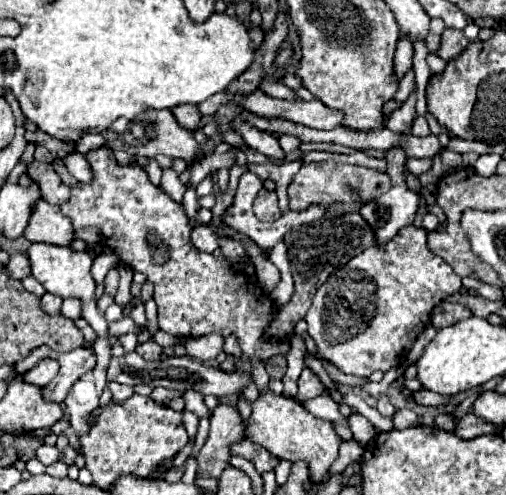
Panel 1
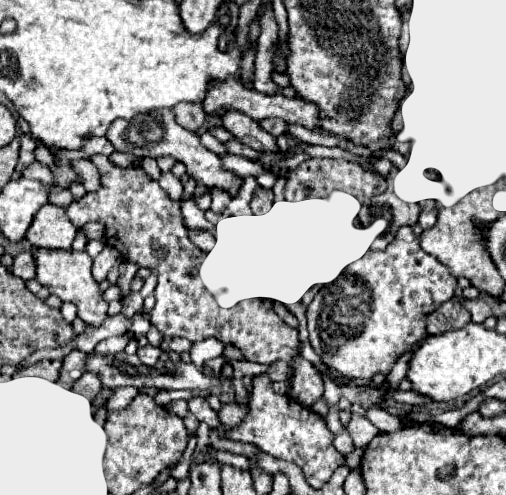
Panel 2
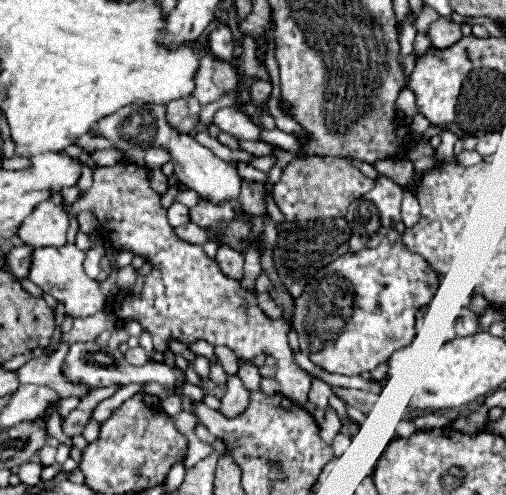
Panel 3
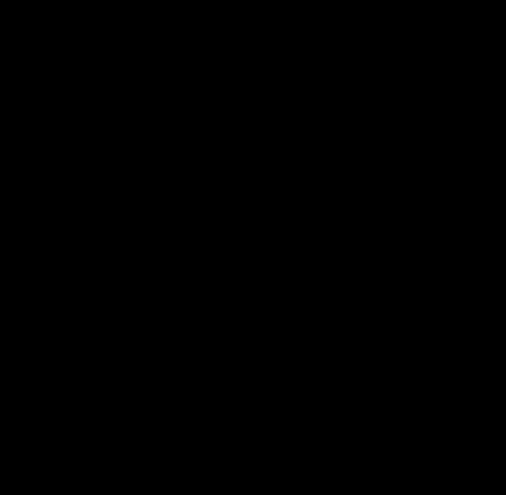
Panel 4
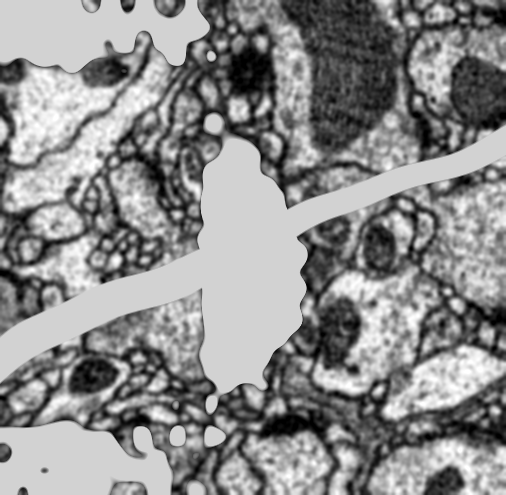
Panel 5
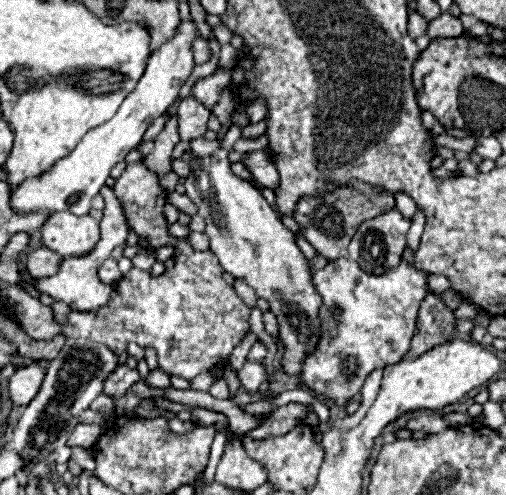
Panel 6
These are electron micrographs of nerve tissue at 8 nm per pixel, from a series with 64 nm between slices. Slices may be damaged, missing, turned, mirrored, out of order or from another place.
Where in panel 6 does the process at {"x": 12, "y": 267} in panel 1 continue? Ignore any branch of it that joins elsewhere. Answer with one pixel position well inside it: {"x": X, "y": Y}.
{"x": 43, "y": 263}

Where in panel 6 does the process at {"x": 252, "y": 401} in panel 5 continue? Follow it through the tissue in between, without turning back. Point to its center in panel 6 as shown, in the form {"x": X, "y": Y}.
{"x": 251, "y": 376}

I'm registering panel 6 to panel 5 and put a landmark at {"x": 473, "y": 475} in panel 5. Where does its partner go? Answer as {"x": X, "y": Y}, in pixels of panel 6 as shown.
{"x": 470, "y": 469}

